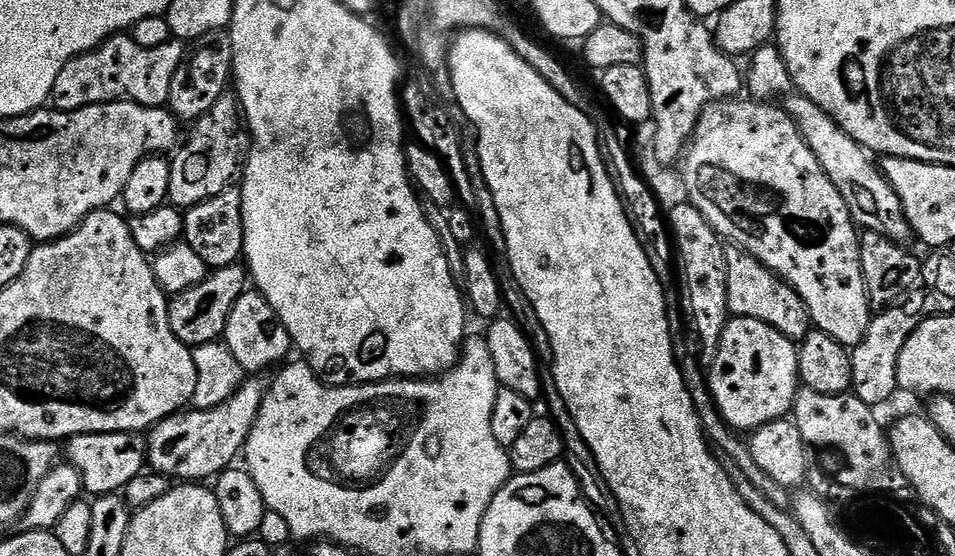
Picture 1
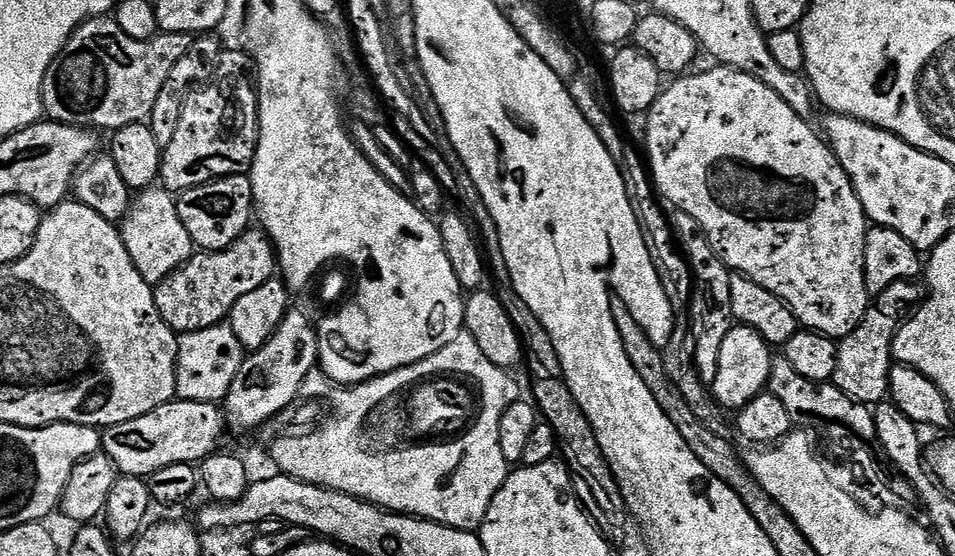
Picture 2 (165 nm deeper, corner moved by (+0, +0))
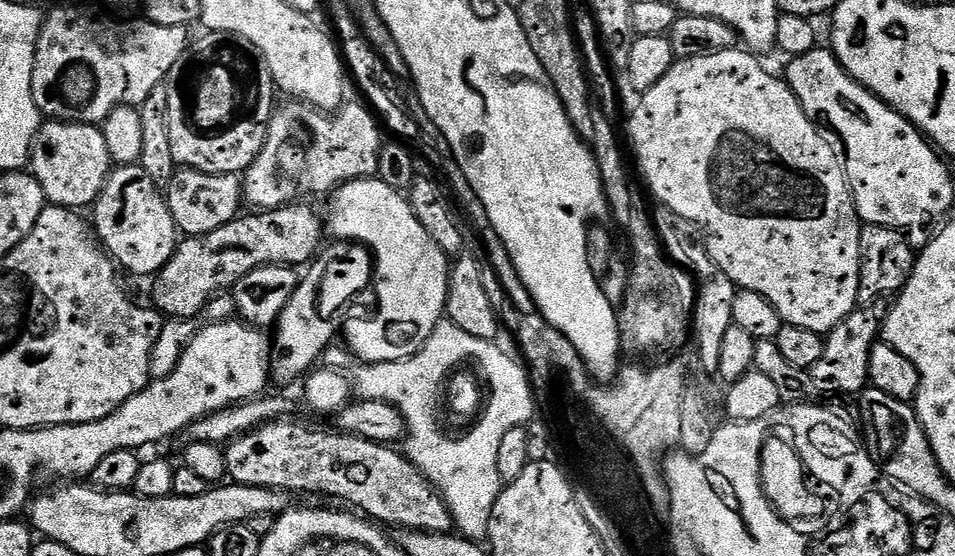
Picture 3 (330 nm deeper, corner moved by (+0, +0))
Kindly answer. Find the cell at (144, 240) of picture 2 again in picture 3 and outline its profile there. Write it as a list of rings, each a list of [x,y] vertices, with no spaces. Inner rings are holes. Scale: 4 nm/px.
[[[139,163],[113,167],[91,212],[95,235],[104,251],[123,271],[125,268],[136,276],[155,277],[176,253],[178,229],[165,193]]]

